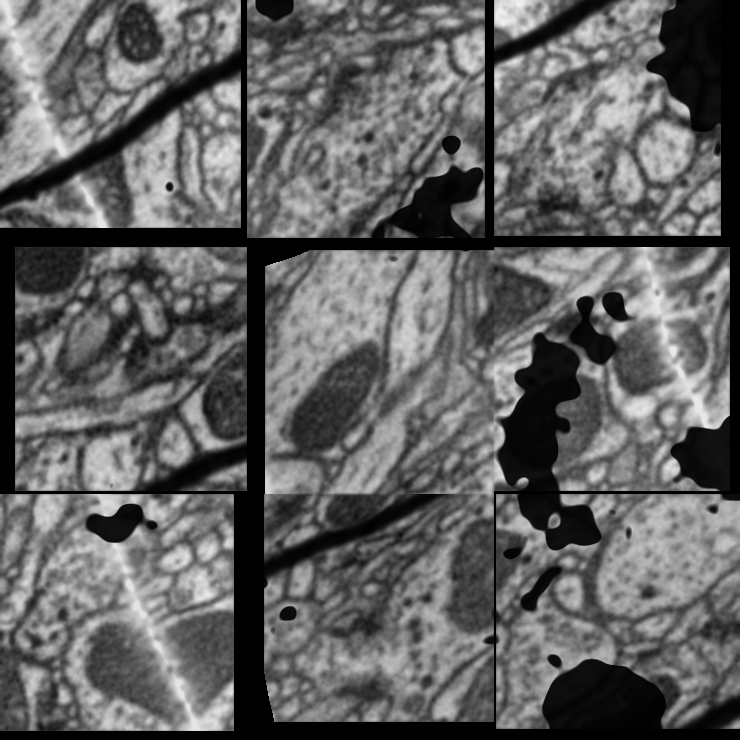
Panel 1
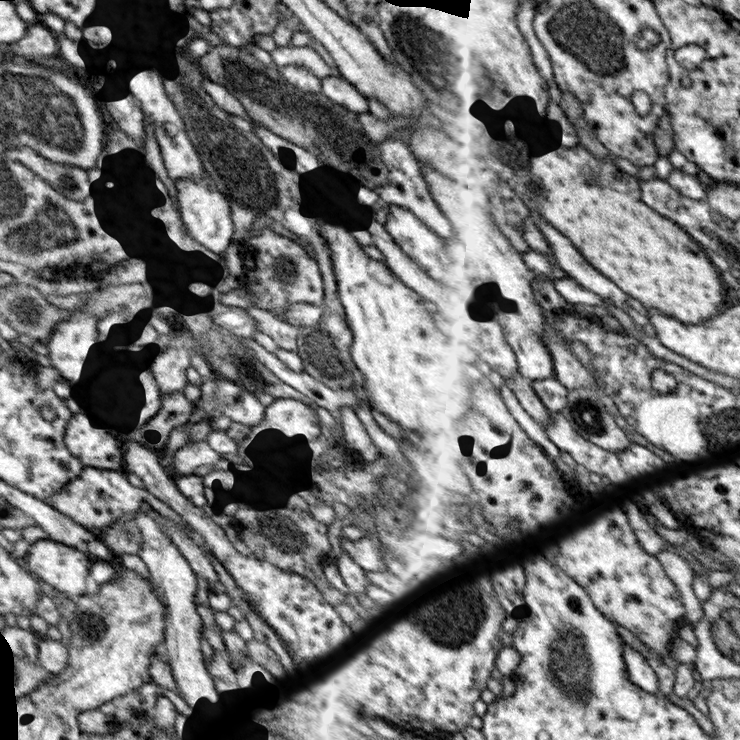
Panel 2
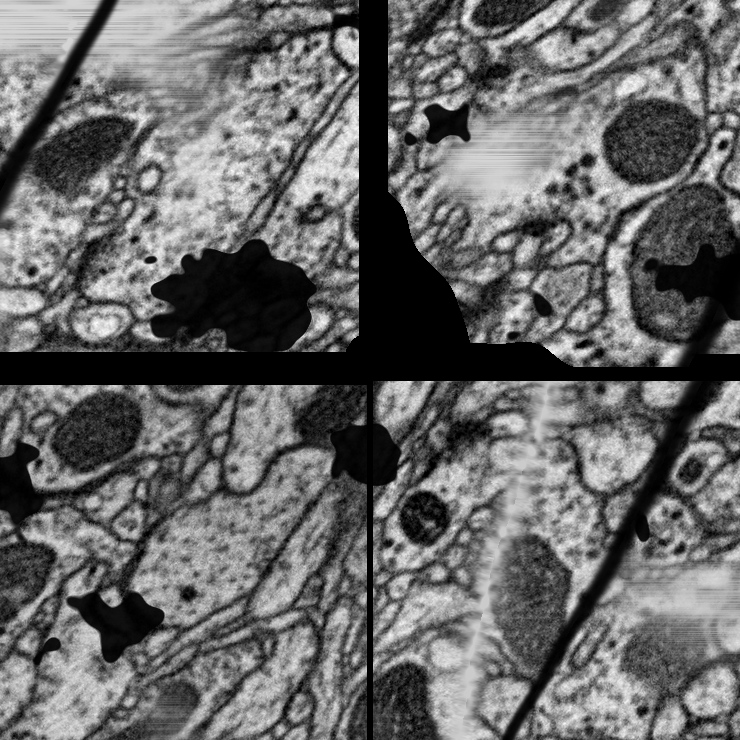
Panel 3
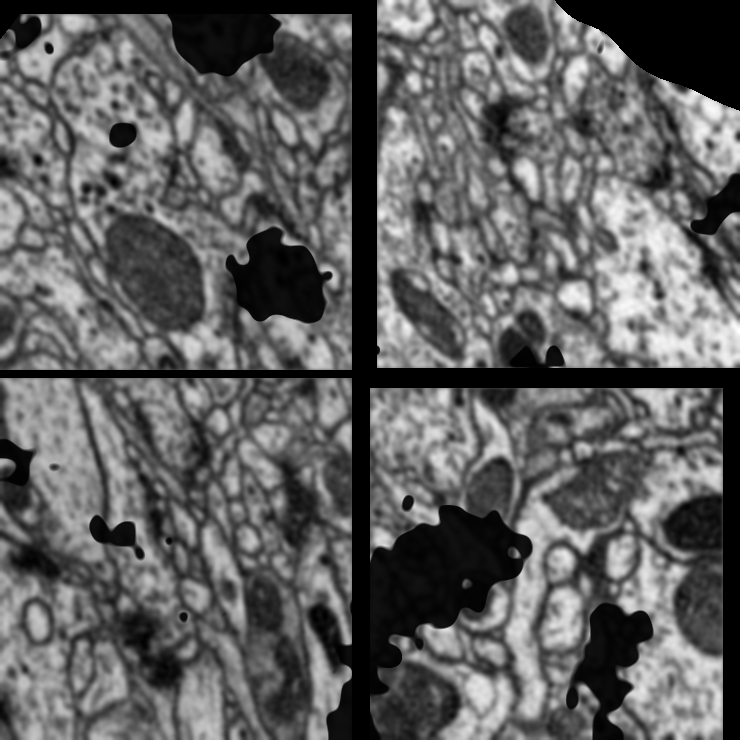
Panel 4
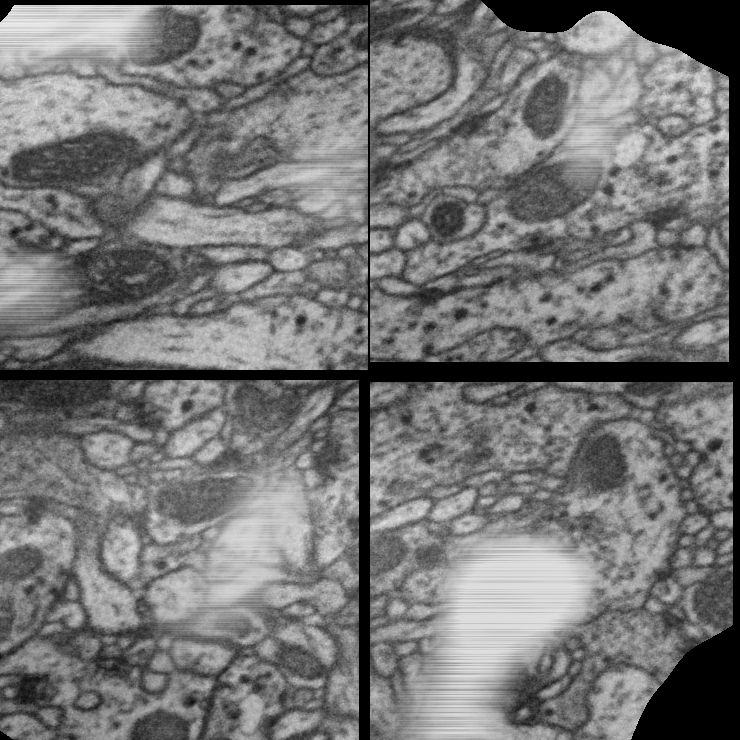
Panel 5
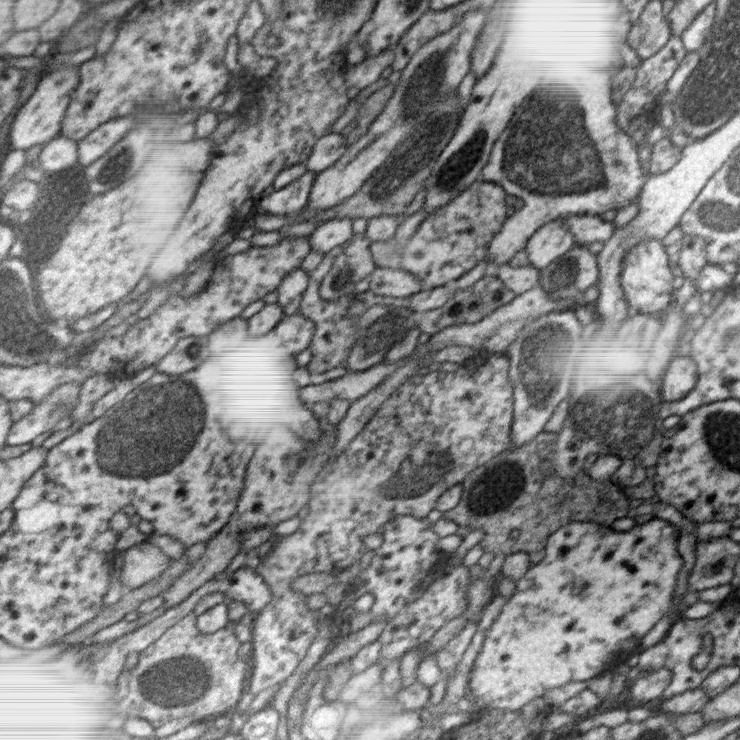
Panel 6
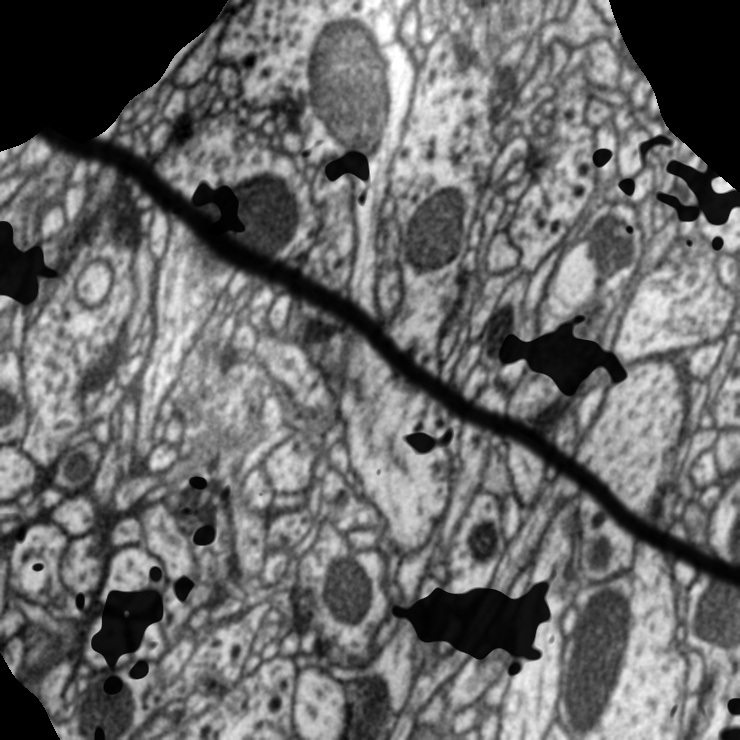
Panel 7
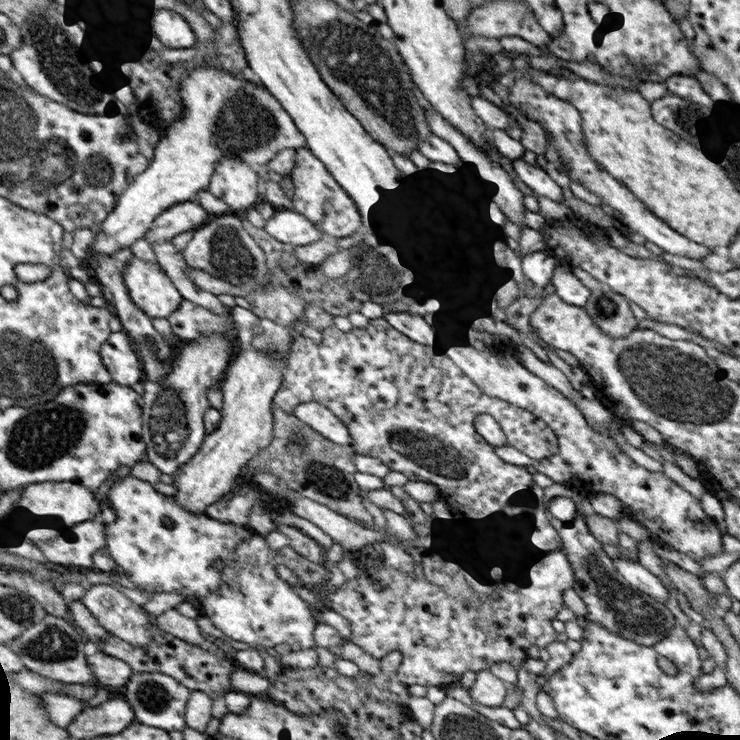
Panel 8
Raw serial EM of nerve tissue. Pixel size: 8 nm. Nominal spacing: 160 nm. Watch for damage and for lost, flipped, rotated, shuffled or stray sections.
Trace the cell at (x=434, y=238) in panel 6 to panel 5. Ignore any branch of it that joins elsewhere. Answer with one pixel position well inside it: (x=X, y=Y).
(x=172, y=401)

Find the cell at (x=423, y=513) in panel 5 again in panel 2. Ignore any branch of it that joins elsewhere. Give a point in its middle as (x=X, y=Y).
(x=365, y=552)

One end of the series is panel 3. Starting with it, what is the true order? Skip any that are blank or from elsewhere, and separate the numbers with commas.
3, 1, 7, 2, 5, 8, 4, 6

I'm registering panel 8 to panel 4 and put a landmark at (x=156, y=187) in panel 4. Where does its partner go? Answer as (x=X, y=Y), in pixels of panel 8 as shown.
(x=705, y=454)

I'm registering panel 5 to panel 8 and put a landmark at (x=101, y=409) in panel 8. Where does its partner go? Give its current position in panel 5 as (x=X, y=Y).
(x=232, y=698)

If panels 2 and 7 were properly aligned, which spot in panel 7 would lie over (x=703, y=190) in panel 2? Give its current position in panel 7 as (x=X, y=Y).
(x=716, y=459)

